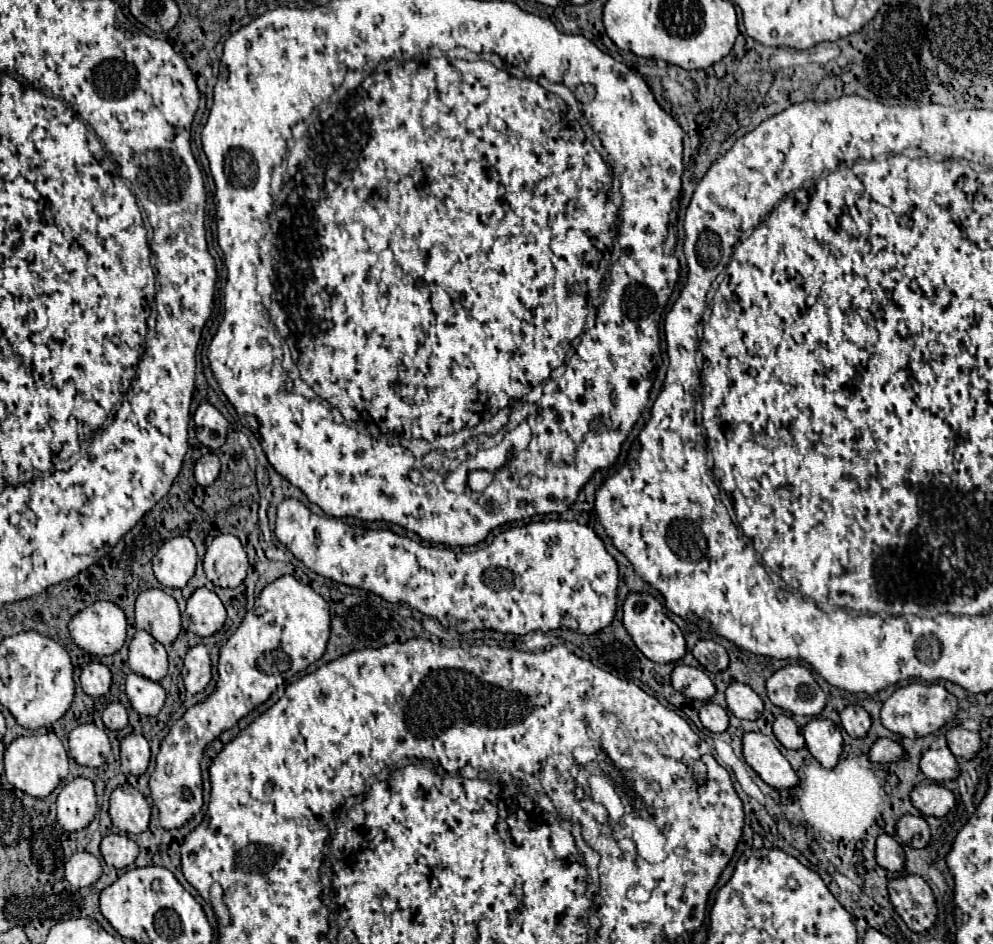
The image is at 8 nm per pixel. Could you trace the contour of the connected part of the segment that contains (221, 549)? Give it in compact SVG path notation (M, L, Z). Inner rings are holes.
M216 535L204 555L204 573L218 587L236 587L248 569L246 551L236 535Z

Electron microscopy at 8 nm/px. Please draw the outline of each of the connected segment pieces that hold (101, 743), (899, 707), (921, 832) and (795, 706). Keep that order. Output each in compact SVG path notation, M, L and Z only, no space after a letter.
M94 723L78 725L68 735L68 751L70 755L86 767L98 767L106 761L110 753L110 739L104 729Z
M910 683L896 689L882 705L880 719L882 725L902 737L924 737L938 731L942 725L954 719L956 715L956 697L948 693L942 685L936 683Z
M904 815L896 823L896 837L902 845L912 849L922 849L928 845L930 829L922 815Z
M788 665L766 679L768 699L792 715L816 717L826 705L826 693L804 665Z

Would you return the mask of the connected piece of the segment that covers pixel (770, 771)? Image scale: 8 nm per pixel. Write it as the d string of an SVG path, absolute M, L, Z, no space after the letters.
M744 733L742 753L746 763L760 775L764 783L774 789L788 789L798 783L796 773L792 771L786 757L776 749L770 737L762 733Z

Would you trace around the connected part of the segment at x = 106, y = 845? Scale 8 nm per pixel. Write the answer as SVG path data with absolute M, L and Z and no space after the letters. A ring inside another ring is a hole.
M110 833L102 839L100 853L110 867L124 869L134 863L138 855L138 845L124 833Z

